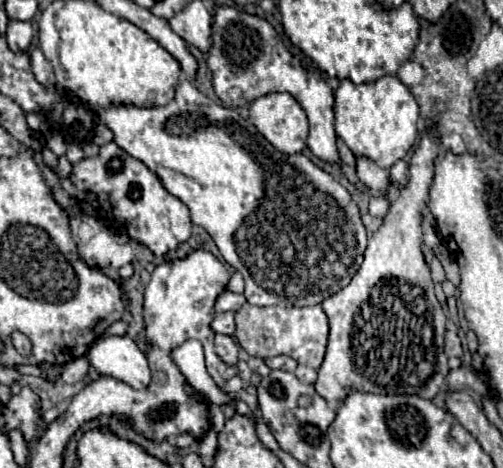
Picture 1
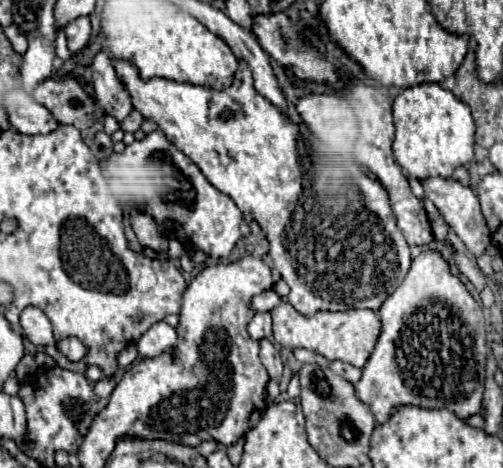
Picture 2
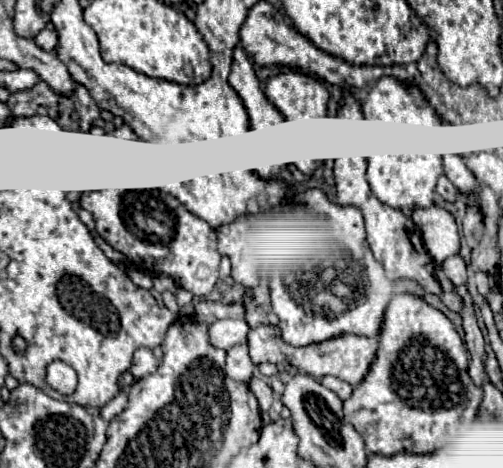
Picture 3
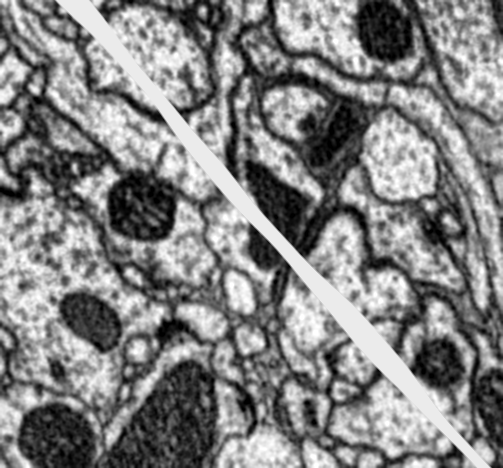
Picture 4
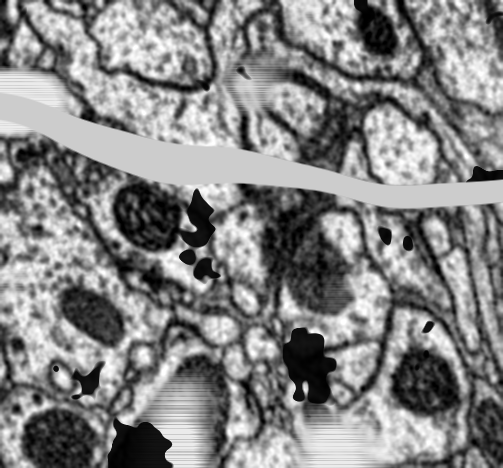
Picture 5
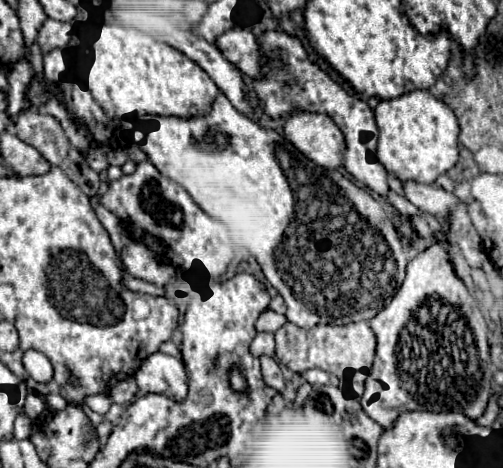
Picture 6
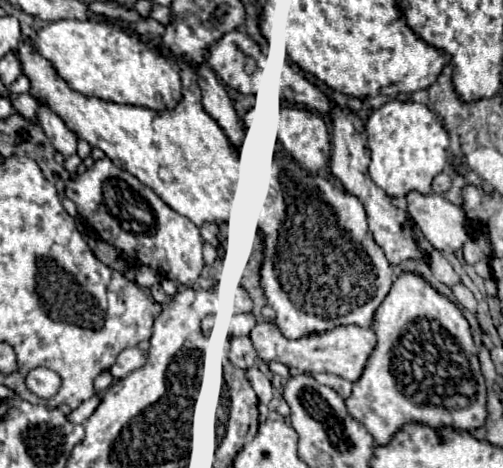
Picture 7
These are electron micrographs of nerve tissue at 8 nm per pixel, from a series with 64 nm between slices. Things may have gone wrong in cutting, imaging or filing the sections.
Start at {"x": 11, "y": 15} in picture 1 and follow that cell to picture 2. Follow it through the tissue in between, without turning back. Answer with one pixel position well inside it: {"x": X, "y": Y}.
{"x": 79, "y": 0}

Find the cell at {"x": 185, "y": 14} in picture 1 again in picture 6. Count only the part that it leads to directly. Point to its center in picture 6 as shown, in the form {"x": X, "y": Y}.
{"x": 239, "y": 47}

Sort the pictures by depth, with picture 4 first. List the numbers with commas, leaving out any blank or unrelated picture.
4, 5, 3, 7, 2, 6, 1

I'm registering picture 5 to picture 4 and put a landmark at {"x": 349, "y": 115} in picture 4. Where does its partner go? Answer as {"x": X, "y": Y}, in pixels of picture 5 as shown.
{"x": 346, "y": 111}

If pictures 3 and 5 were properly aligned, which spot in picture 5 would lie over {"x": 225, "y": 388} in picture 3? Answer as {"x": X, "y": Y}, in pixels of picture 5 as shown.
{"x": 223, "y": 383}

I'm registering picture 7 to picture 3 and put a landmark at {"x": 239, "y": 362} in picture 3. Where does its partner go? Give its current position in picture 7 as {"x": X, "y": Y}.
{"x": 239, "y": 357}

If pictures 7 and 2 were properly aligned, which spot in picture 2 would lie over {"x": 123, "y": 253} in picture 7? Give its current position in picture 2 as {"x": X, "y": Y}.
{"x": 158, "y": 227}

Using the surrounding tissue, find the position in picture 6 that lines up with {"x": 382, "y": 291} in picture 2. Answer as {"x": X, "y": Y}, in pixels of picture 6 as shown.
{"x": 380, "y": 305}

